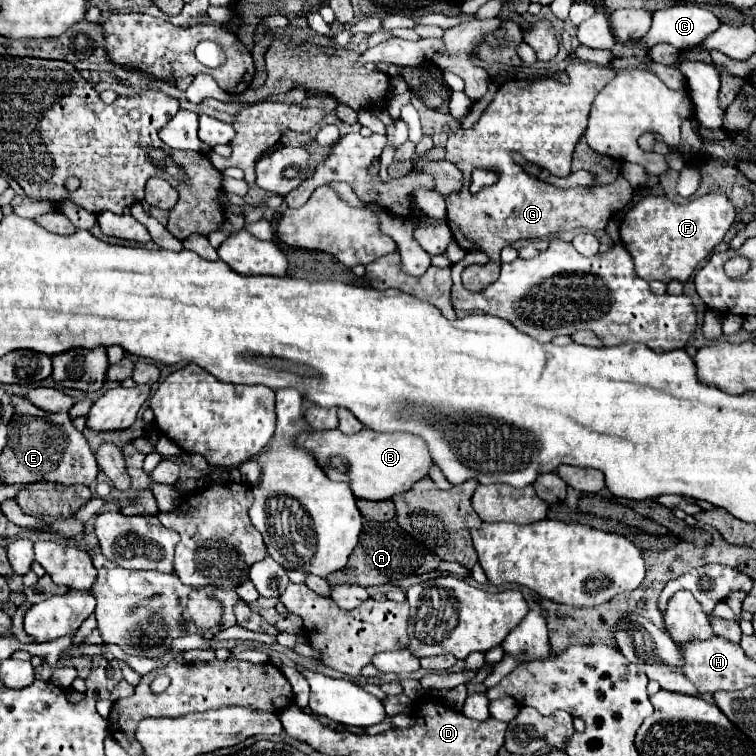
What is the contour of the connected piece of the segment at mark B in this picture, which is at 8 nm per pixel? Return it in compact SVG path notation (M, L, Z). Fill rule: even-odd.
M364 428L352 436L342 434L340 430L324 430L298 438L298 444L310 450L322 470L336 480L350 484L356 498L364 500L388 500L394 494L402 494L414 486L414 482L428 476L434 460L422 438L406 432L382 434L370 428Z

